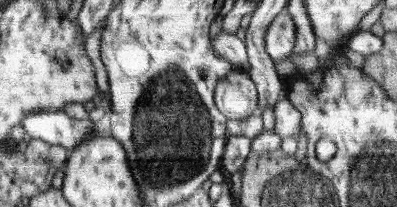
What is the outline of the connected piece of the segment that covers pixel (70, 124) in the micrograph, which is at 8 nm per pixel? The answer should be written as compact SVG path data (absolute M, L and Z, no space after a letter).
M63 110L36 111L24 117L22 123L25 135L31 139L40 139L49 145L61 146L72 153L92 131L96 131L95 122L88 119L70 118Z

